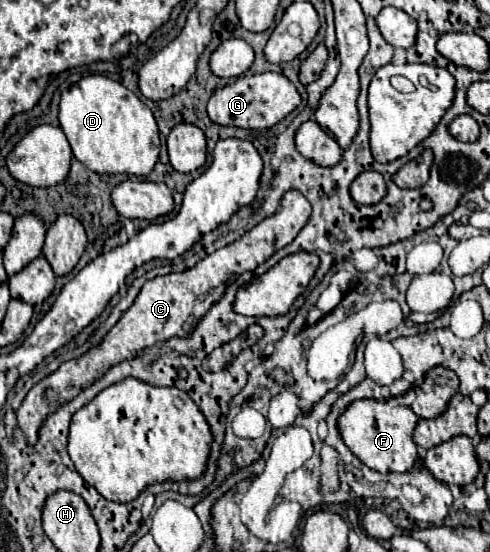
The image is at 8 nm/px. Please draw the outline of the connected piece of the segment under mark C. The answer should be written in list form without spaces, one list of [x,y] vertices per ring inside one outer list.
[[[290,190],[282,196],[278,212],[274,212],[274,216],[266,216],[242,238],[216,250],[214,254],[208,254],[196,266],[184,272],[170,272],[166,276],[156,276],[148,280],[136,296],[134,304],[122,314],[122,318],[112,326],[112,330],[102,338],[98,346],[90,348],[76,360],[64,362],[56,372],[48,374],[38,384],[34,384],[32,390],[26,394],[22,406],[16,412],[16,418],[28,442],[34,444],[38,440],[38,430],[48,414],[56,412],[62,404],[72,400],[84,386],[100,378],[110,366],[134,358],[140,350],[154,346],[162,340],[168,340],[172,336],[188,336],[188,332],[194,330],[194,326],[208,312],[208,308],[220,300],[230,282],[234,282],[242,272],[254,270],[276,250],[284,248],[296,238],[300,228],[308,222],[310,212],[310,202],[298,190]]]

